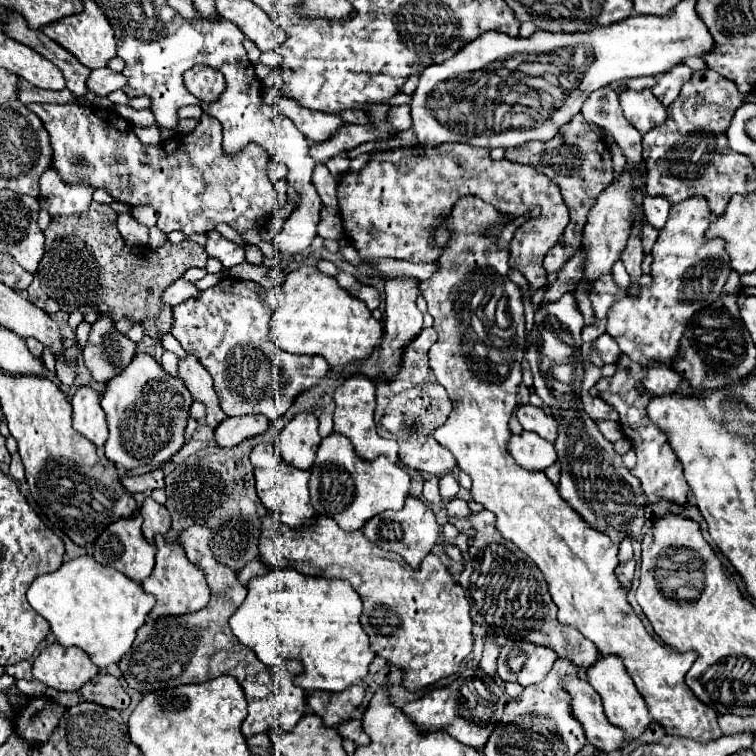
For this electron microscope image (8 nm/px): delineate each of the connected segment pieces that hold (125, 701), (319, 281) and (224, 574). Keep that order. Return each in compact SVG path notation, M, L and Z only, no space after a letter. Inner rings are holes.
M99 673L93 681L85 683L79 693L83 695L85 701L105 705L109 709L123 711L129 707L129 695L123 691L121 683L109 675L109 673Z
M303 265L291 271L283 283L283 293L277 289L267 293L267 303L273 311L271 339L287 353L321 355L331 367L367 359L381 343L383 327L373 319L363 301L349 297L337 281L317 267Z
M189 527L179 535L179 543L183 545L189 561L205 573L207 585L211 589L211 601L197 613L159 619L149 617L137 631L129 653L125 653L125 657L121 657L119 661L123 679L131 689L145 693L159 691L161 687L177 687L183 683L201 683L217 675L233 675L243 687L247 699L249 713L241 727L245 739L257 733L267 733L273 727L289 731L307 711L305 691L293 683L293 675L289 683L289 675L281 677L275 669L261 665L255 653L251 649L245 649L245 645L241 645L237 637L233 637L227 621L235 613L237 605L241 605L241 601L245 599L245 587L237 581L237 575L229 567L219 565L213 559L209 537L211 531L207 527Z

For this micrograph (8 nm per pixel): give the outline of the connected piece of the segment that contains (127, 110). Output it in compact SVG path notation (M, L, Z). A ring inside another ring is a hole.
M117 105L115 111L121 113L121 117L125 117L129 123L133 123L137 127L151 127L151 125L155 125L155 117L153 117L151 109L137 111L137 109L131 109L129 105L121 105L121 107Z

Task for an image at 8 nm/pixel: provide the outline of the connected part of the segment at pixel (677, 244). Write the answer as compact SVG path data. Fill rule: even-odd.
M691 197L673 205L667 225L659 231L651 249L653 283L641 287L637 295L623 297L617 305L609 307L605 331L633 363L643 367L671 363L691 317L719 299L729 277L729 257L725 257L721 241L705 241L705 229L709 223L711 213L703 197Z

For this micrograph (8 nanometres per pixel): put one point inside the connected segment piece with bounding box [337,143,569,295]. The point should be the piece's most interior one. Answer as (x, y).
(396, 206)

